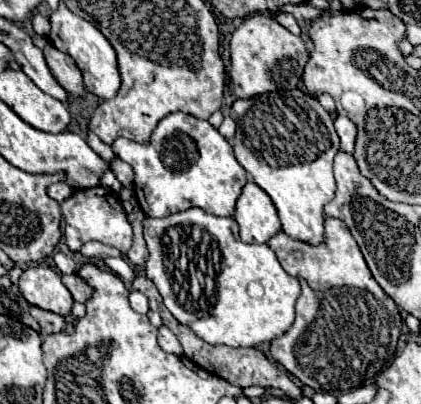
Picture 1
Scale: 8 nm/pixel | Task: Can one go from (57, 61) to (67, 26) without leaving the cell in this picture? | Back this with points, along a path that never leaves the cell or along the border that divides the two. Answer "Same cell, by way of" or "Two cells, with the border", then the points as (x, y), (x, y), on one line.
Two cells, with the border (49, 43), (52, 43), (57, 50), (65, 52), (65, 54), (69, 54), (73, 58), (78, 69), (82, 72), (86, 90)

